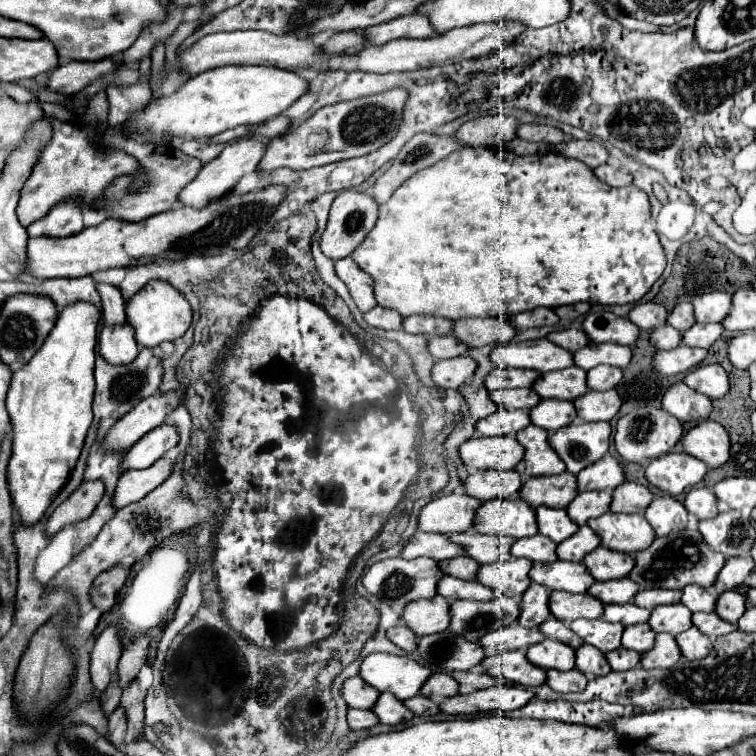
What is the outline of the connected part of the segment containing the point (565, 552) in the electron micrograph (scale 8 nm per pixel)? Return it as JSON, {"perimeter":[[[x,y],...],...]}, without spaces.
{"perimeter":[[[582,525],[578,529],[578,533],[574,533],[574,537],[562,541],[558,545],[558,559],[568,559],[568,561],[584,561],[584,557],[594,551],[596,547],[600,547],[600,539],[598,535],[588,527]]]}

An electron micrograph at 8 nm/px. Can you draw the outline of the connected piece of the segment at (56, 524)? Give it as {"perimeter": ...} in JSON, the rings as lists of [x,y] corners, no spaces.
{"perimeter":[[[82,481],[80,487],[62,505],[54,509],[46,523],[46,533],[54,535],[58,529],[90,517],[90,513],[100,503],[102,495],[104,495],[102,481]]]}

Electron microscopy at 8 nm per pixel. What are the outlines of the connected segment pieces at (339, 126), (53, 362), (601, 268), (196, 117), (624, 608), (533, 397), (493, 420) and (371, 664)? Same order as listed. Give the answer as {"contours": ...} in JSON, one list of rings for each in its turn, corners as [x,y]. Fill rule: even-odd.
{"contours":[[[[394,87],[384,93],[326,105],[318,109],[312,117],[308,117],[300,127],[272,139],[268,143],[266,155],[258,163],[258,171],[274,171],[278,167],[290,167],[294,171],[300,171],[368,155],[396,137],[402,125],[406,101],[408,91],[402,87]]],[[[78,301],[68,305],[38,353],[12,373],[6,395],[6,409],[12,423],[8,489],[18,515],[16,527],[32,527],[42,519],[80,457],[86,433],[92,425],[92,371],[98,317],[100,311],[90,303]]],[[[502,145],[496,147],[462,147],[458,153],[452,153],[450,157],[438,161],[438,165],[432,165],[428,169],[418,171],[414,177],[406,179],[394,195],[380,205],[380,215],[374,225],[374,229],[366,235],[366,239],[356,247],[352,253],[354,261],[376,281],[374,293],[376,301],[382,307],[396,309],[402,317],[410,315],[434,315],[434,317],[446,317],[446,319],[464,319],[464,317],[500,317],[508,319],[510,315],[516,315],[520,311],[532,311],[536,307],[548,307],[556,309],[562,305],[574,305],[580,301],[588,303],[600,303],[600,305],[624,305],[624,303],[636,303],[642,299],[652,285],[660,279],[660,275],[666,269],[666,253],[660,245],[656,227],[652,219],[652,207],[648,193],[638,189],[636,185],[628,187],[610,187],[604,185],[592,169],[572,157],[564,157],[556,151],[538,153],[538,155],[514,155],[506,151]]],[[[226,65],[188,79],[168,97],[152,99],[152,103],[132,115],[126,125],[132,133],[152,129],[156,141],[162,137],[202,139],[238,125],[256,125],[274,119],[306,93],[308,81],[294,71],[264,65]]],[[[626,603],[626,605],[606,605],[604,607],[604,619],[622,623],[624,627],[634,625],[634,623],[646,623],[650,619],[650,609],[642,609],[636,603]]],[[[500,389],[492,393],[492,399],[498,405],[538,405],[542,397],[532,389]]],[[[498,407],[492,415],[488,415],[486,419],[480,419],[476,423],[476,431],[478,435],[516,435],[518,429],[528,427],[530,415],[528,411],[508,411]]],[[[374,653],[368,655],[360,667],[360,677],[368,685],[394,693],[400,701],[418,695],[420,687],[428,681],[430,675],[430,667],[424,667],[406,655],[398,657],[388,653]]]]}

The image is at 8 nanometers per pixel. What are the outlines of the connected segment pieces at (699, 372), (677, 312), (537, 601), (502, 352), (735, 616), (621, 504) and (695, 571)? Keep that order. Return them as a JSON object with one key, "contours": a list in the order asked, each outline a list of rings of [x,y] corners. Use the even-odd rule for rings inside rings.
{"contours":[[[[700,365],[684,377],[684,383],[690,389],[708,395],[710,399],[724,397],[730,389],[728,375],[722,365]]],[[[690,303],[690,305],[676,305],[674,311],[672,311],[670,317],[668,317],[668,323],[670,323],[672,327],[676,327],[680,333],[684,333],[686,329],[690,329],[690,327],[696,323],[692,303]]],[[[532,583],[522,597],[518,623],[526,629],[542,625],[550,617],[550,591],[544,585]]],[[[548,339],[522,341],[522,343],[504,343],[494,349],[492,361],[498,367],[520,367],[536,369],[540,373],[554,371],[558,367],[572,367],[574,355]]],[[[730,591],[730,593],[722,593],[718,597],[718,605],[716,605],[716,613],[730,623],[736,623],[744,611],[746,611],[746,597],[740,591]]],[[[626,481],[614,489],[610,511],[642,515],[652,499],[654,499],[654,493],[646,485]]],[[[684,529],[678,533],[670,533],[666,537],[658,537],[648,549],[636,553],[636,567],[632,569],[630,579],[638,581],[642,589],[652,589],[652,587],[684,589],[690,583],[712,587],[724,563],[726,557],[718,551],[712,551],[698,531]]]]}

